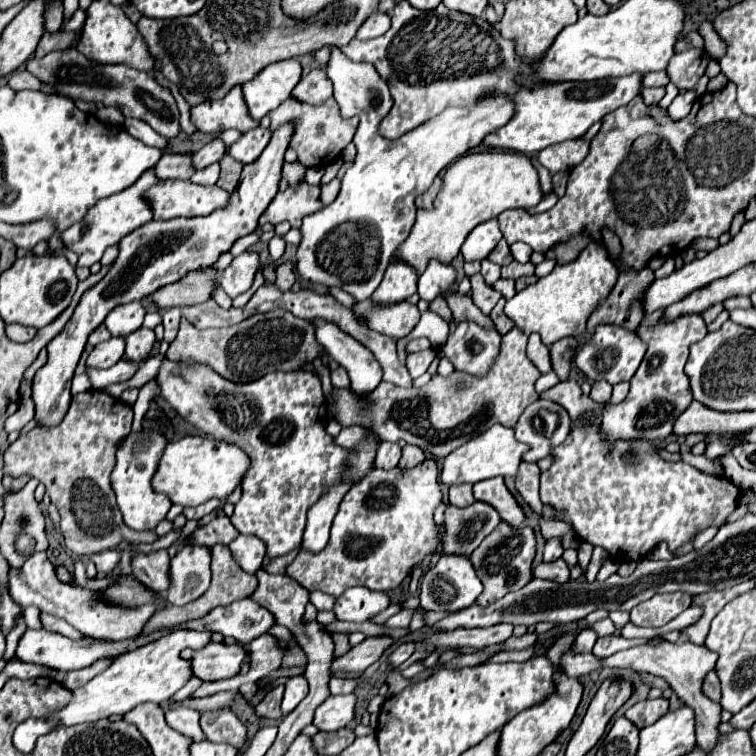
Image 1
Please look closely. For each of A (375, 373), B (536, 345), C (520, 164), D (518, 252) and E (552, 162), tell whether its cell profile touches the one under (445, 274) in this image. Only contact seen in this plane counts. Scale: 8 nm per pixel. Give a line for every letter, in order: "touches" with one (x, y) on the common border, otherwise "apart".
A: apart
B: apart
C: touches (433, 259)
D: apart
E: apart

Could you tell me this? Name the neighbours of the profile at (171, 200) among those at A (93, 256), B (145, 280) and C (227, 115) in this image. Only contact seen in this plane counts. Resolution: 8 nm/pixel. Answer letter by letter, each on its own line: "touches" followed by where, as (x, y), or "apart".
A: touches (146, 199)
B: touches (194, 216)
C: apart

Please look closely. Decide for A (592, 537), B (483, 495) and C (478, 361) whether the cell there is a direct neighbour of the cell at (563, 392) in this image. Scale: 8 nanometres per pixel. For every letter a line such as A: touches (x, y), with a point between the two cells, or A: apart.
A: touches (581, 418)
B: apart
C: apart

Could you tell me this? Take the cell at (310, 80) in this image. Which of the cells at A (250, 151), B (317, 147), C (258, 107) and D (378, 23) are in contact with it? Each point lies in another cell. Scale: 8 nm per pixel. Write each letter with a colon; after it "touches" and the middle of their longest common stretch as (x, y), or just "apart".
A: apart
B: touches (309, 103)
C: touches (295, 85)
D: apart

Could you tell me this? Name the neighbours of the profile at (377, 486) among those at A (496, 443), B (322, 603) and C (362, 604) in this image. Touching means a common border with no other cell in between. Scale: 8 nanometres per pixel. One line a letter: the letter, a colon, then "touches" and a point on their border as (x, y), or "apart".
A: touches (438, 475)
B: touches (324, 592)
C: touches (364, 587)

